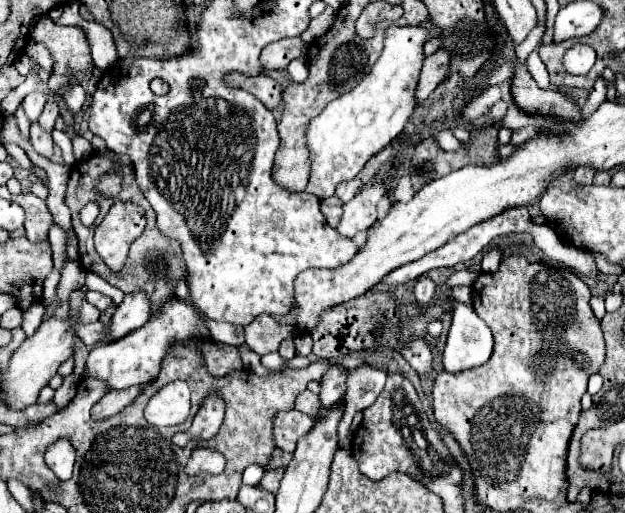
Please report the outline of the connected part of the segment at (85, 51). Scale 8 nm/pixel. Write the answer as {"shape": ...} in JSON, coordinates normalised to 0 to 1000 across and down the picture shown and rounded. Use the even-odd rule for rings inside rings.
{"shape":[[[62,31],[50,55],[53,58],[46,58],[46,70],[59,82],[69,82],[88,117],[78,172],[104,172],[120,140],[152,144],[155,152],[162,148],[162,136],[149,129],[146,97],[133,58],[120,51],[91,51],[78,31]]]}

